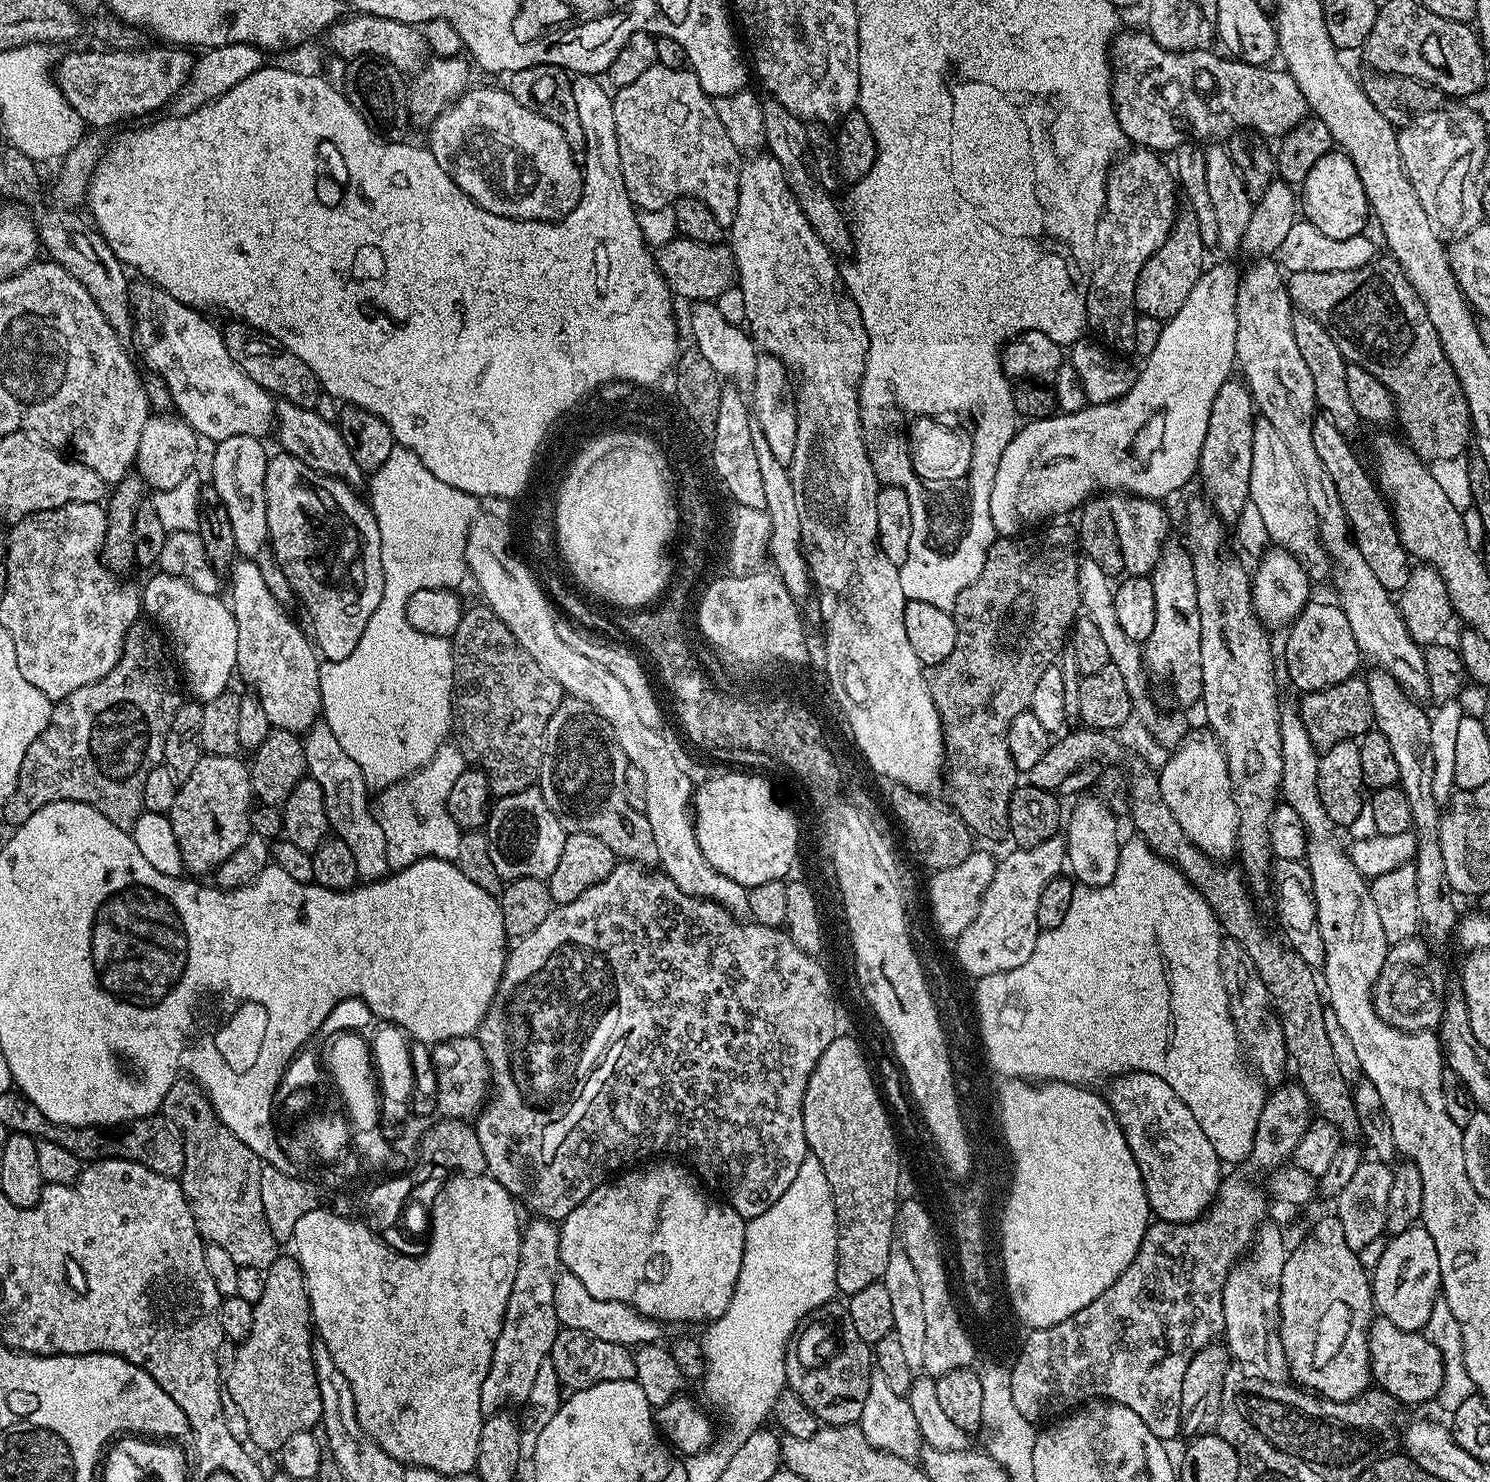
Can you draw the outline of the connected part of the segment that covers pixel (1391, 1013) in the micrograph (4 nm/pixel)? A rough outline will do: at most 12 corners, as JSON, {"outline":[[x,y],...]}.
{"outline":[[1420,938],[1391,945],[1372,1005],[1403,1032],[1440,1027],[1446,983]]}

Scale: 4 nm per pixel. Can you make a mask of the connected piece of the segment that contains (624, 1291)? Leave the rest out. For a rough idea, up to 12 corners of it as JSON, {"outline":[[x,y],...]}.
{"outline":[[683,1163],[559,1225],[599,1300],[695,1326],[730,1306],[746,1221]]}

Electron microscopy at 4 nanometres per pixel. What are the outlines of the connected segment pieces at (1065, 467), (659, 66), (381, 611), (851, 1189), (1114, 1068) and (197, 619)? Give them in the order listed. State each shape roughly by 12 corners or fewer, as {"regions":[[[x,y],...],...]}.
{"regions":[[[1205,267],[1117,400],[1017,427],[997,537],[1200,471],[1237,367],[1237,273]],[[658,62],[612,105],[637,209],[683,196],[728,230],[742,154],[695,72]],[[409,448],[371,473],[384,589],[322,720],[383,790],[452,730],[452,641],[406,618],[466,580],[477,497]],[[853,1035],[806,1082],[834,1198],[836,1291],[881,1283],[898,1232],[886,1104]],[[1139,838],[1019,971],[992,1064],[1154,1074],[1225,1165],[1254,1146],[1212,907]],[[162,571],[142,608],[183,683],[207,702],[229,691],[236,616]]]}

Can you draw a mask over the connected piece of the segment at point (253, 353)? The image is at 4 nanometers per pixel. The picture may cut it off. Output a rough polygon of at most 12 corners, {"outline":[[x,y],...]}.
{"outline":[[228,322],[230,358],[258,386],[315,409],[322,391],[302,358]]}

